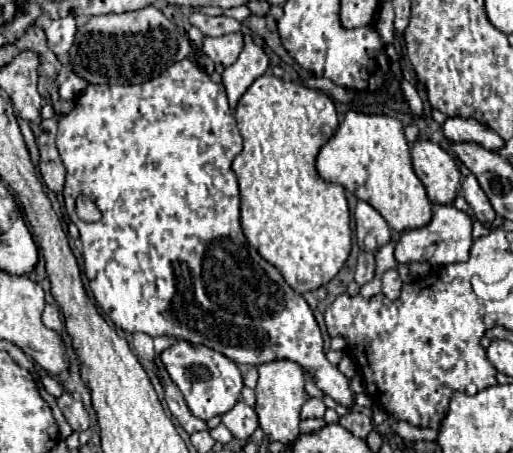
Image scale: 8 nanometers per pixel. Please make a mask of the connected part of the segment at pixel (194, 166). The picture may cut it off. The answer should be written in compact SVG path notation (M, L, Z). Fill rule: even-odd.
M189 58L175 62L171 68L167 68L159 78L149 80L145 84L137 86L119 86L119 84L89 84L85 92L75 102L75 108L61 116L59 120L59 132L57 132L57 150L61 154L61 160L67 168L67 178L63 186L63 198L65 208L71 218L71 222L79 228L81 242L83 242L83 264L85 264L85 276L89 280L89 288L101 306L101 310L111 318L111 322L125 332L145 332L149 336L171 336L171 338L185 338L193 344L209 346L221 354L225 354L229 360L241 364L241 366L261 366L273 360L291 360L297 362L309 378L321 388L325 394L329 394L337 404L351 406L353 404L353 392L349 388L349 380L339 372L337 366L333 366L325 352L323 352L323 336L315 322L315 316L305 302L301 294L297 294L279 274L275 266L271 266L267 260L259 256L255 248L251 248L245 242L245 236L241 232L239 224L239 186L235 172L231 170L233 158L241 152L241 134L237 130L233 110L229 108L227 94L223 84L215 84L195 62ZM79 194L85 194L95 202L95 206L101 212L99 222L83 222L75 212L75 200Z

